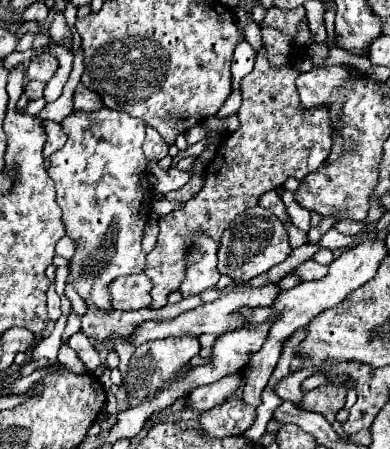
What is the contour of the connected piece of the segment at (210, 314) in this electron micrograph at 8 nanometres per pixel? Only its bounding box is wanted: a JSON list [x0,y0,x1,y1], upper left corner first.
[126,284,280,346]

